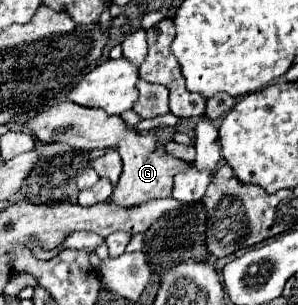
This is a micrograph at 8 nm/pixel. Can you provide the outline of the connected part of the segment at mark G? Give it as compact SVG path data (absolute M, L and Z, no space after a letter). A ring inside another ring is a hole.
M71 101L53 105L51 109L39 113L35 117L29 117L27 125L39 141L47 141L47 143L61 141L61 143L69 144L75 151L116 147L117 151L123 155L123 169L121 179L111 195L111 201L117 205L123 205L123 207L133 207L133 205L145 203L147 199L171 197L173 177L191 167L185 161L169 157L165 153L163 145L157 143L157 137L139 135L133 127L123 123L121 117L107 115L101 109L81 107Z

